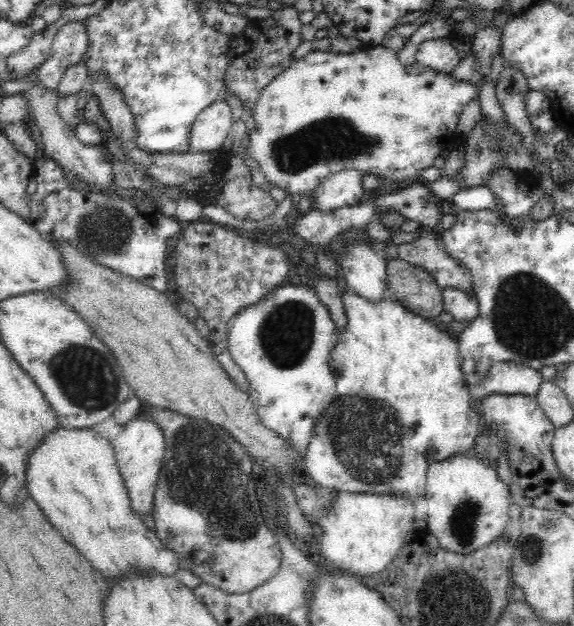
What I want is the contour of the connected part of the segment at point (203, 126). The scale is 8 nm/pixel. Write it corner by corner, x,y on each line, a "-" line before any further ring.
220,99
202,110
189,132
189,153
220,150
233,124
231,109

